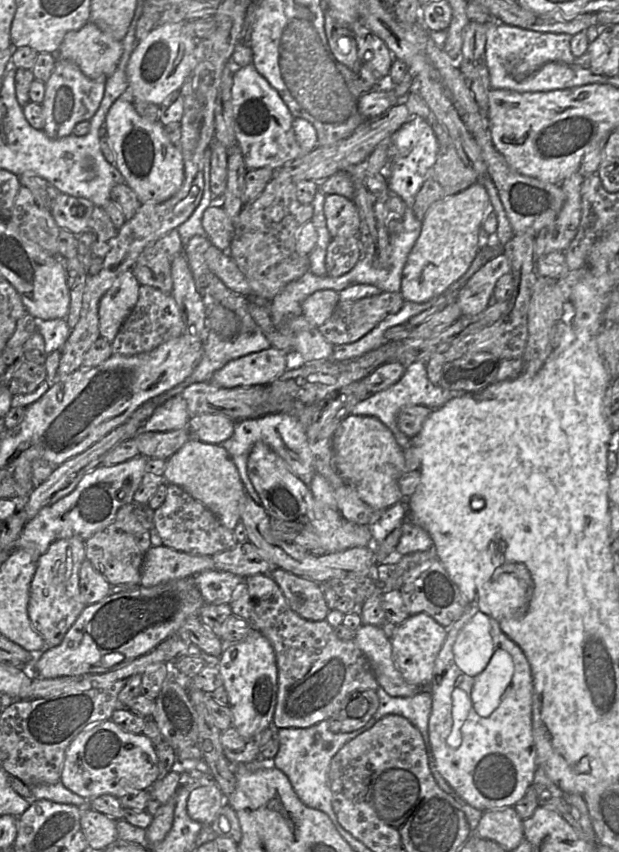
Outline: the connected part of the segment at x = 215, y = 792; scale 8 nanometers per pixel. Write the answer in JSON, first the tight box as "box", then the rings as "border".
{"box":[187,784,225,825],"border":[[[207,784],[191,791],[187,800],[187,812],[191,819],[202,825],[212,825],[224,804],[225,797],[218,784]]]}

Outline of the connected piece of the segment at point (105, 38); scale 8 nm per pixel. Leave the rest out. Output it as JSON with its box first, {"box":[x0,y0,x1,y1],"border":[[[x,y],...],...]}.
{"box":[56,21,122,79],"border":[[[88,21],[78,30],[66,33],[56,59],[76,64],[90,79],[107,79],[116,69],[122,54],[122,42],[115,40]]]}

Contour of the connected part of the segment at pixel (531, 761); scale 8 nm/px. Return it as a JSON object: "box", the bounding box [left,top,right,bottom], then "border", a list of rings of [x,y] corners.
{"box":[428,605,537,812],"border":[[[468,605],[463,614],[447,628],[446,637],[436,658],[430,680],[432,705],[428,720],[428,734],[439,773],[467,804],[484,812],[513,807],[524,797],[533,782],[537,768],[537,754],[532,729],[533,677],[531,667],[522,649],[502,632],[498,622],[493,618],[490,620],[490,633],[495,650],[502,649],[508,652],[514,664],[511,682],[503,693],[497,708],[487,717],[480,716],[474,710],[470,698],[473,678],[464,676],[464,683],[460,680],[464,672],[455,662],[453,644],[460,629],[478,611],[481,610],[476,605]]]}

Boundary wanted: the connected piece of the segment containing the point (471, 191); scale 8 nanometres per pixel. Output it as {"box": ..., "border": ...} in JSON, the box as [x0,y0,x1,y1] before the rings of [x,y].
{"box":[401,181,490,302],"border":[[[480,181],[429,207],[422,220],[421,233],[402,271],[401,294],[405,301],[427,302],[444,293],[465,274],[480,250],[479,231],[490,209],[489,194]]]}

